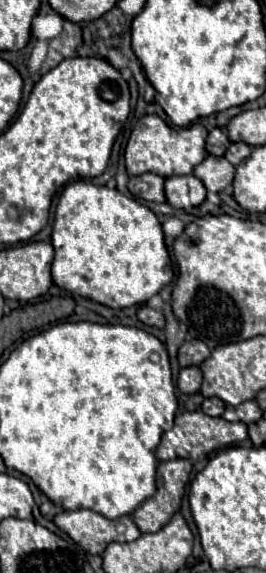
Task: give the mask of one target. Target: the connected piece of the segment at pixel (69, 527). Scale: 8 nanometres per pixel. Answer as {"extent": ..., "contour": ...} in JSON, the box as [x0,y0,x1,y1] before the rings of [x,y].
{"extent":[54,510,142,554],"contour":[[[94,510],[60,512],[54,516],[54,524],[90,554],[102,554],[110,542],[132,542],[142,534],[132,516],[108,520]]]}

